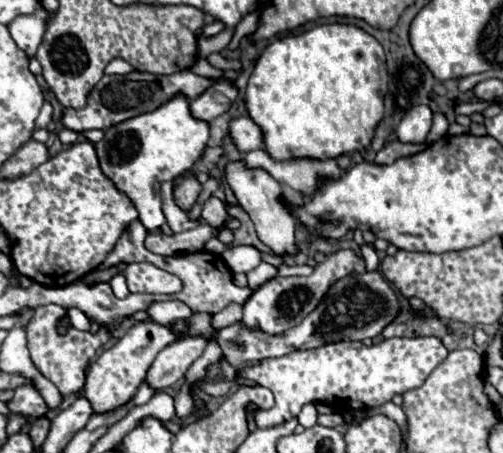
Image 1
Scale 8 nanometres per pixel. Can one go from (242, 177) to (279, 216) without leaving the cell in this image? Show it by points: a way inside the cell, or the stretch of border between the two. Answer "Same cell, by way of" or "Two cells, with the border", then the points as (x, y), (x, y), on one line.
Same cell, by way of (260, 198)

